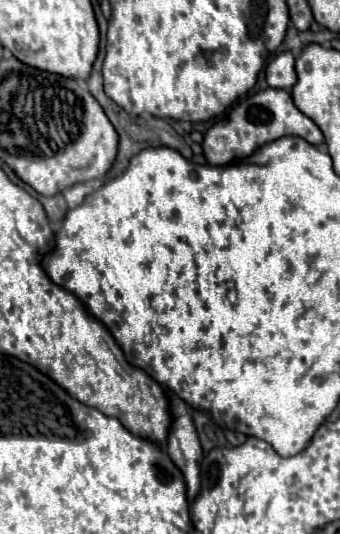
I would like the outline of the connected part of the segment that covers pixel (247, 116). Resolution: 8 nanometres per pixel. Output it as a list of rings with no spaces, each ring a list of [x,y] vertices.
[[[266,88],[254,96],[244,98],[242,102],[238,100],[232,104],[230,112],[204,134],[202,150],[208,164],[226,164],[226,160],[234,160],[234,156],[250,156],[254,148],[260,148],[262,144],[268,144],[270,140],[278,140],[282,136],[302,136],[314,146],[324,142],[320,128],[294,106],[290,92]]]

